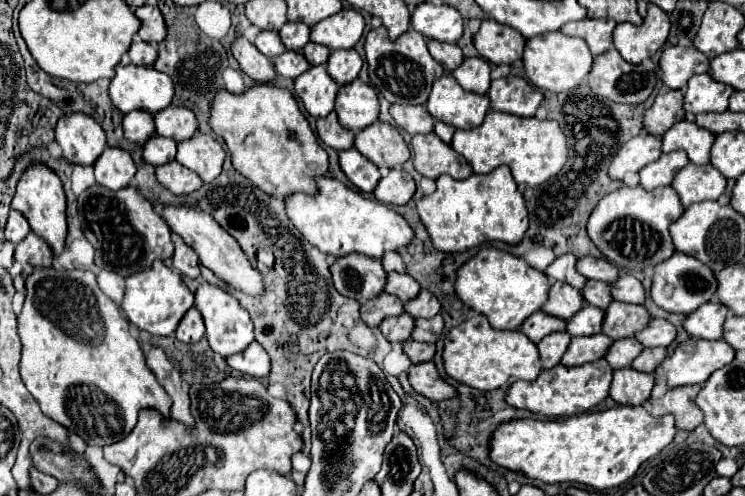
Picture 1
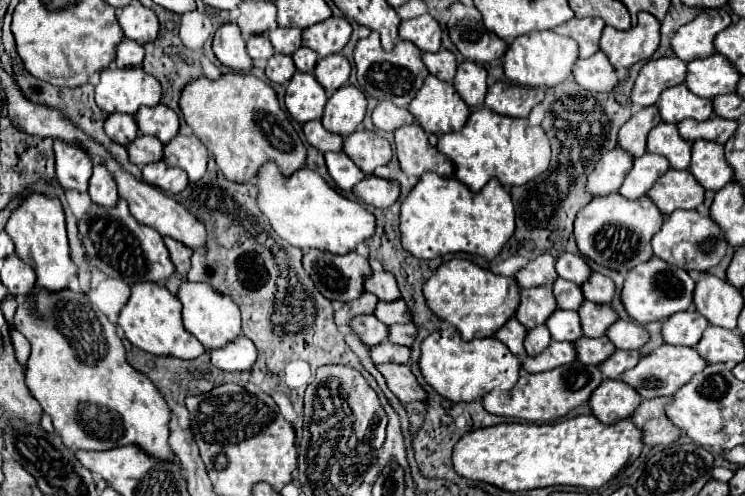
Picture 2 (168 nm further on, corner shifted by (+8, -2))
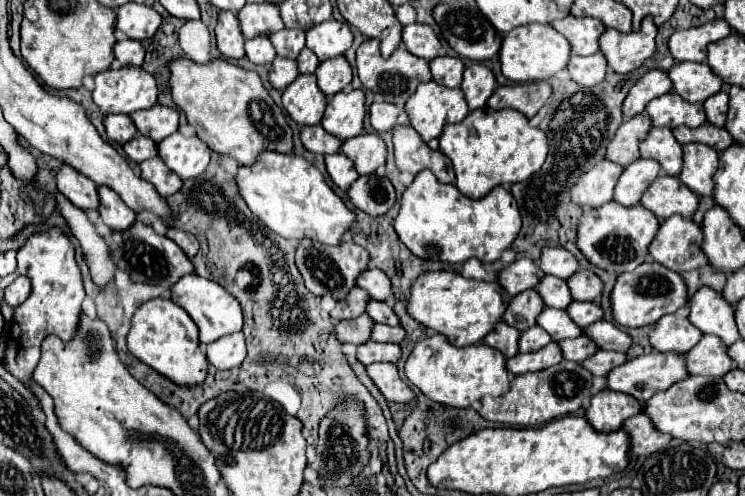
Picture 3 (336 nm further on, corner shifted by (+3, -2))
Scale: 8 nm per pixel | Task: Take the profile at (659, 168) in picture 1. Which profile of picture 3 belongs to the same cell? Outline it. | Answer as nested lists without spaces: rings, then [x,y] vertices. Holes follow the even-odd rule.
[[[637,159],[629,167],[625,167],[623,175],[619,177],[619,181],[615,185],[613,201],[617,201],[623,207],[637,205],[645,187],[649,187],[649,183],[653,183],[653,179],[659,175],[659,171],[661,171],[661,167],[657,161]]]

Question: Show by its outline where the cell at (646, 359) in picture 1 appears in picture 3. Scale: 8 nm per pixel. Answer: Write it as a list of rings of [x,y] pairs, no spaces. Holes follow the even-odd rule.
[[[595,351],[589,359],[585,359],[581,363],[581,367],[585,367],[587,371],[591,371],[593,375],[601,375],[601,377],[607,377],[607,373],[617,367],[617,365],[623,365],[627,359],[625,359],[625,353],[613,353],[613,351]]]

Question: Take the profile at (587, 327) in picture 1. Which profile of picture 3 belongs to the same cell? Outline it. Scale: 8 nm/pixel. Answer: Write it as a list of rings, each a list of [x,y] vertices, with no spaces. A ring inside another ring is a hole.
[[[543,309],[537,317],[537,325],[543,327],[553,341],[561,341],[567,337],[579,337],[583,331],[569,319],[563,309]]]

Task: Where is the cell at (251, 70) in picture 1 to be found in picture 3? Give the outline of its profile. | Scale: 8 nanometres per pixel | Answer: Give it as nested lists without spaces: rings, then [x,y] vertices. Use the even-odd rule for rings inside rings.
[[[219,11],[217,25],[215,25],[215,39],[217,39],[217,49],[227,59],[241,59],[245,55],[245,51],[243,51],[245,39],[241,35],[235,13]]]

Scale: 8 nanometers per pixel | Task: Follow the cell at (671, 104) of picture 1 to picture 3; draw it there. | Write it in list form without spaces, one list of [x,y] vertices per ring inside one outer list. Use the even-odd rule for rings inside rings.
[[[637,115],[629,121],[625,121],[615,137],[611,139],[607,151],[605,151],[605,159],[627,167],[629,163],[633,163],[639,157],[639,143],[645,139],[645,135],[651,129],[651,119],[647,115]]]

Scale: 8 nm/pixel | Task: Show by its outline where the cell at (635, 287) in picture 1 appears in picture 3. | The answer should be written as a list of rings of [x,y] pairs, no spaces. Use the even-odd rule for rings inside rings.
[[[585,269],[575,271],[569,279],[567,279],[571,297],[577,301],[599,301],[601,299],[601,291],[603,291],[603,281]]]

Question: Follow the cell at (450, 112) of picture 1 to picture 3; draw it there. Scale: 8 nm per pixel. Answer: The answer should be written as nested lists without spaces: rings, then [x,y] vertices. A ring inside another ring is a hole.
[[[429,81],[421,83],[415,95],[407,99],[405,113],[411,119],[411,127],[427,143],[441,135],[443,125],[463,121],[469,107],[459,89],[447,89],[435,81]]]

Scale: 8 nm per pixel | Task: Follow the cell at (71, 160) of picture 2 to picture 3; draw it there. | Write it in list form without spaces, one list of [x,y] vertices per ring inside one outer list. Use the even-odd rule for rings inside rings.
[[[63,165],[63,169],[57,173],[57,189],[63,193],[75,207],[97,211],[99,209],[99,195],[97,185],[87,179],[85,175],[77,173],[73,167]]]

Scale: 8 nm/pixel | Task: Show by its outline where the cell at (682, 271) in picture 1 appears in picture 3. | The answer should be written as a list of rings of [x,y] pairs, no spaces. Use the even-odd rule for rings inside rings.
[[[645,261],[635,271],[619,275],[611,291],[611,311],[613,319],[623,327],[645,327],[655,325],[663,315],[679,311],[687,301],[687,287],[679,273],[661,267],[659,263]]]

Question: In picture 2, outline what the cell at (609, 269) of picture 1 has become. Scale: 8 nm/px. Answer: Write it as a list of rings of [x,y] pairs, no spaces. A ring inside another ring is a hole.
[[[564,253],[560,257],[560,261],[556,261],[556,271],[562,279],[568,279],[572,283],[584,283],[584,279],[588,279],[588,275],[592,275],[592,269],[588,267],[588,263],[574,253]]]

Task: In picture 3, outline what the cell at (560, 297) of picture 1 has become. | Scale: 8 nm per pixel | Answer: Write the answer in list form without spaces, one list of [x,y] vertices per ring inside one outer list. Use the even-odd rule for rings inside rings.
[[[535,289],[523,291],[515,297],[511,297],[511,301],[507,303],[507,311],[503,321],[511,327],[515,327],[517,331],[525,331],[529,327],[533,327],[537,315],[543,311],[543,301],[539,297],[539,293]]]

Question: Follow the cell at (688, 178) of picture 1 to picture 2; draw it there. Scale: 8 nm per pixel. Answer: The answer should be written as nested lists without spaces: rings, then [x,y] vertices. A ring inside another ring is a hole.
[[[666,171],[654,187],[648,191],[648,197],[658,205],[664,215],[670,215],[676,209],[696,209],[704,203],[704,187],[692,179],[690,171]]]

